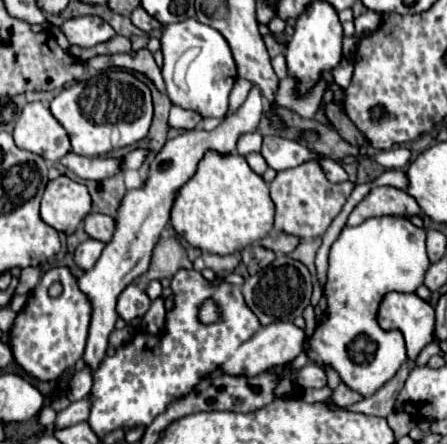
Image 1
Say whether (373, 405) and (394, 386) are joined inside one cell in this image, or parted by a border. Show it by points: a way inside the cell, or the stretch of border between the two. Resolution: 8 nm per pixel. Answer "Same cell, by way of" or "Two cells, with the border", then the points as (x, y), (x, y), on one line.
Same cell, by way of (383, 396)

